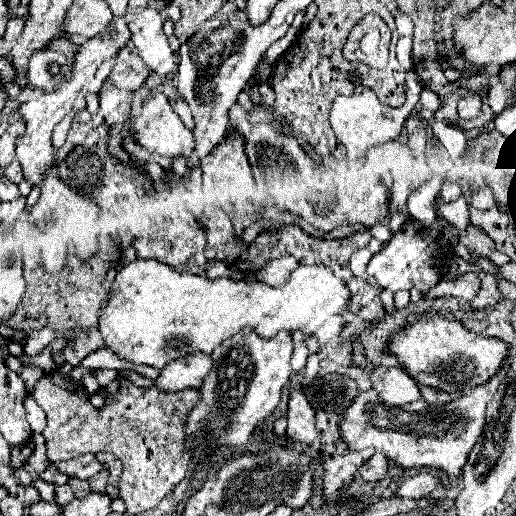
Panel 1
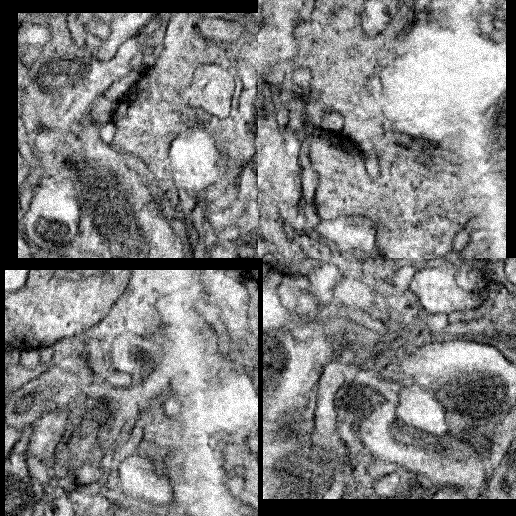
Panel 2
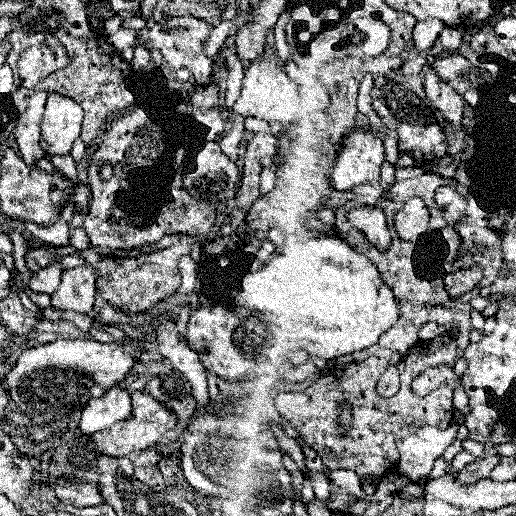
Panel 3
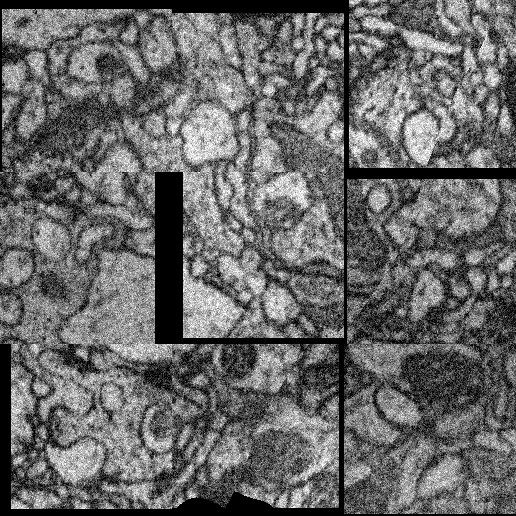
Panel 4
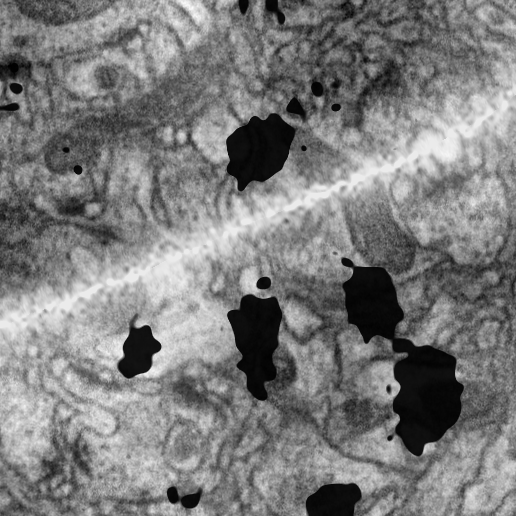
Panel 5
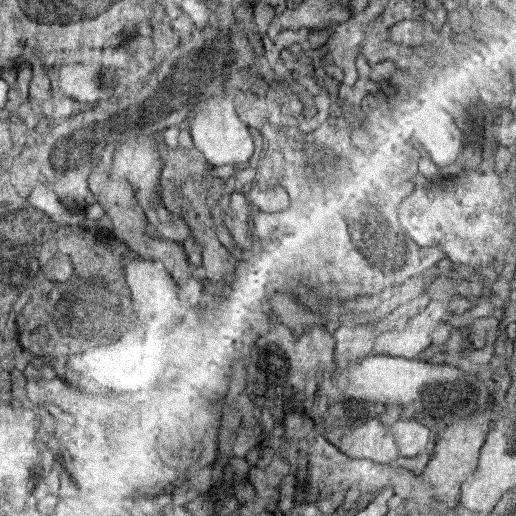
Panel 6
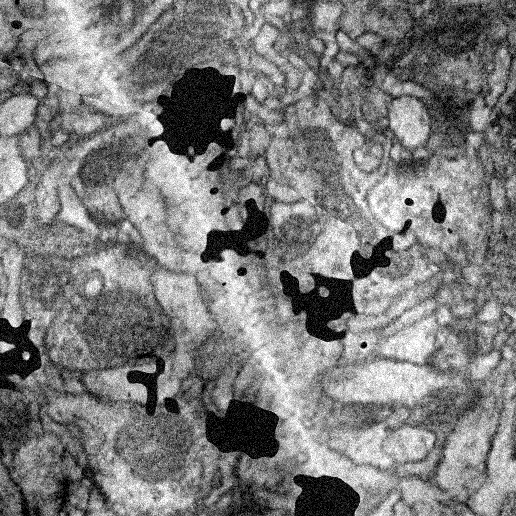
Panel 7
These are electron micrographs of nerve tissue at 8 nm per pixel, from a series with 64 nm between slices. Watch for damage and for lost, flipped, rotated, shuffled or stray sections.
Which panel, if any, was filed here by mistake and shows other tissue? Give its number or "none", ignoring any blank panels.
none

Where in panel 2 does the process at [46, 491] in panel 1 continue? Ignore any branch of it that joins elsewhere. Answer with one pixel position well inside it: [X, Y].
[305, 242]

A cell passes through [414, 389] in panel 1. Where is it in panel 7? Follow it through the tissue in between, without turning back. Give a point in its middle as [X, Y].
[408, 444]

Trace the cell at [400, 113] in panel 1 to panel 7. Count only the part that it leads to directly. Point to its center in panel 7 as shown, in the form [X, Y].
[408, 119]

